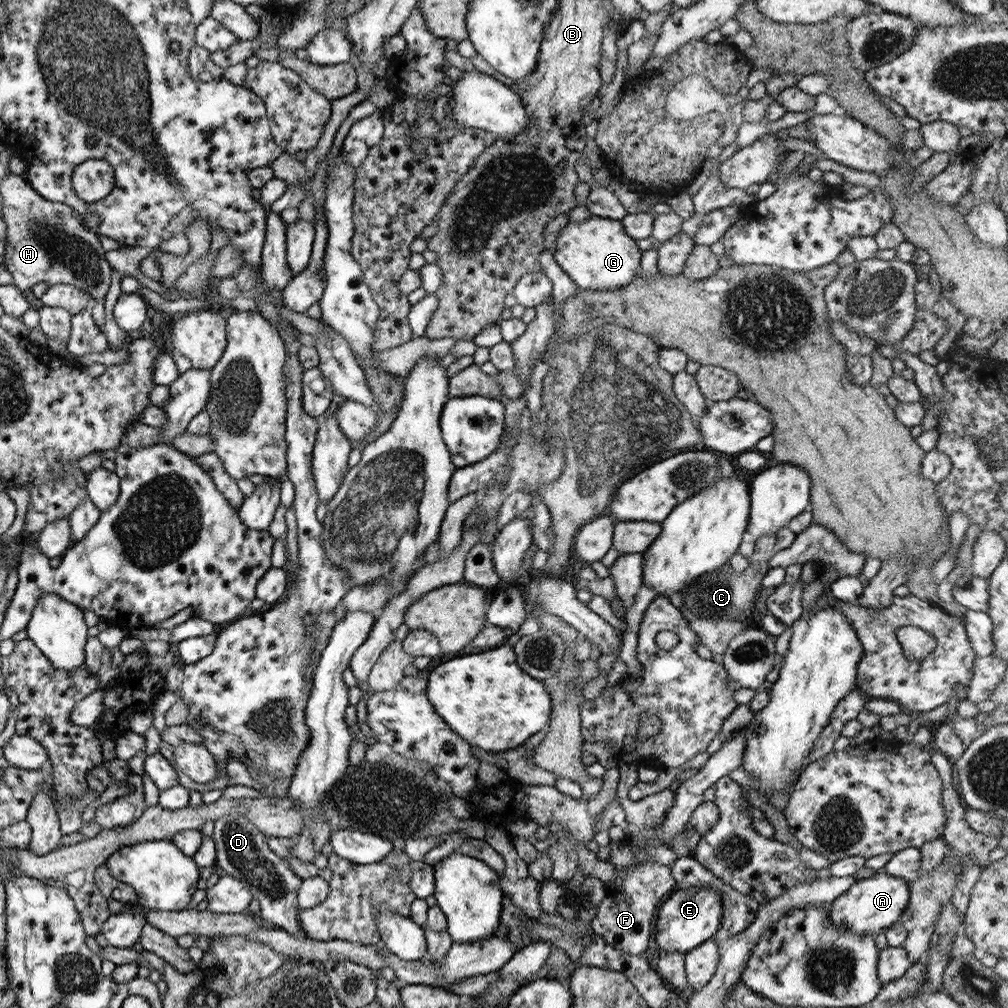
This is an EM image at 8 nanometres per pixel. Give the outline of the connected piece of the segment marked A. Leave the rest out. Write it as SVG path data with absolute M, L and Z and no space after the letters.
M875 871L868 878L855 880L843 894L832 900L829 921L848 935L869 935L873 938L898 920L909 898L909 882L905 879Z

